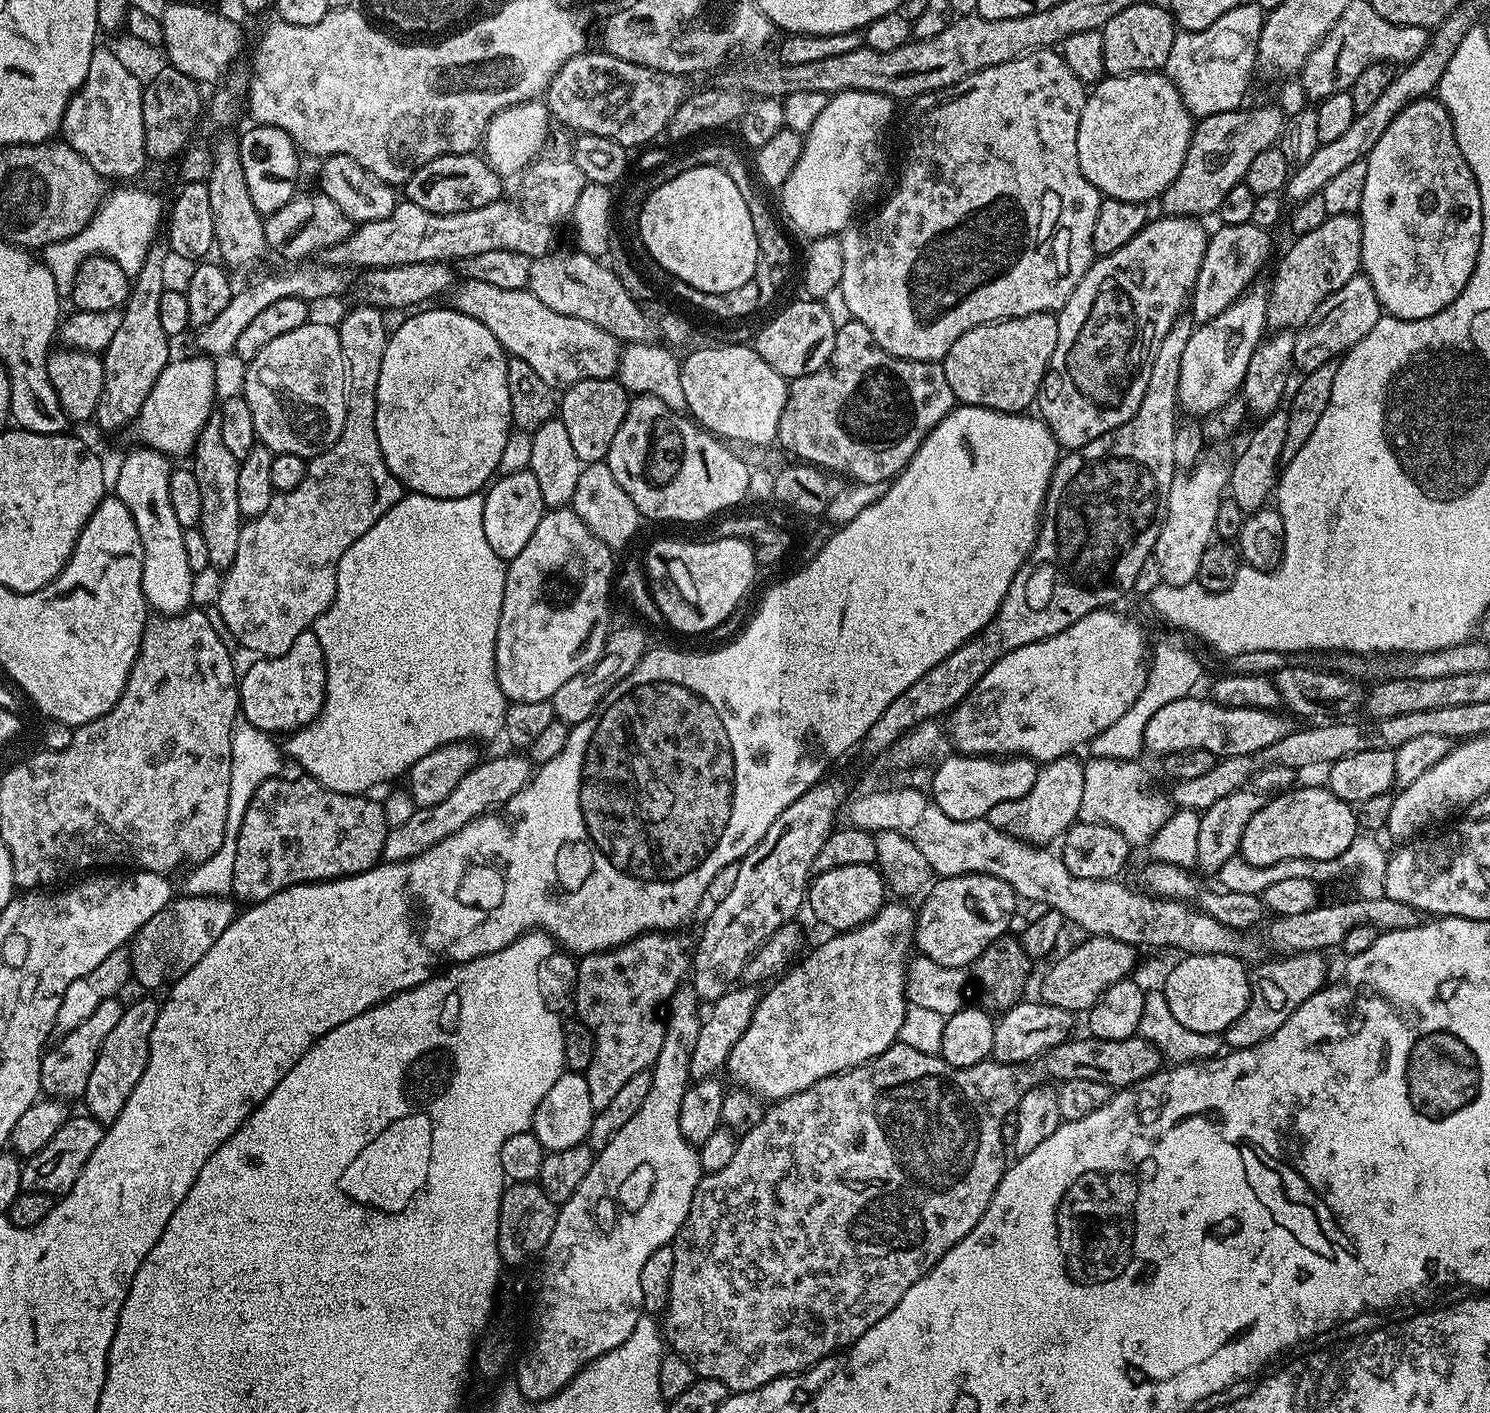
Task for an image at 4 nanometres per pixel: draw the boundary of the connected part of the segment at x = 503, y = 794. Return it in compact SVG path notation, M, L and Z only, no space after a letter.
M512 755L516 756L496 756L493 760L481 759L476 768L470 770L470 774L466 774L466 778L462 778L462 782L458 782L458 786L454 786L454 790L450 790L446 798L442 798L442 802L434 806L417 808L414 818L410 818L406 826L389 828L384 843L383 859L389 864L397 864L421 856L432 846L438 846L438 842L450 838L450 834L462 830L462 826L466 826L471 820L485 816L510 798L514 798L514 794L518 794L518 790L525 788L528 781L532 779L534 765L527 755Z

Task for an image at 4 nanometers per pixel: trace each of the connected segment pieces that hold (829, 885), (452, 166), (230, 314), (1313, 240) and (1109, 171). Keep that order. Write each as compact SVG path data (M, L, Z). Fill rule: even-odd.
M863 864L862 866L838 866L834 870L818 872L811 877L806 893L806 904L809 909L812 907L813 914L826 927L832 928L828 930L831 930L833 933L848 932L852 928L862 926L870 918L874 918L878 914L878 910L884 907L886 903L884 886L886 890L886 876L879 867L871 864Z
M467 152L439 156L421 168L415 168L407 184L403 185L402 192L407 200L414 202L414 206L422 206L422 210L459 217L466 210L478 210L501 199L505 195L503 183L505 181L500 173L489 166L483 155Z
M310 260L289 268L286 272L270 274L258 282L240 290L237 289L227 303L225 310L222 310L213 322L207 323L196 333L197 348L203 355L212 358L231 355L235 351L239 335L246 330L259 311L266 310L271 303L278 302L281 298L296 297L309 304L314 304L316 300L324 300L336 296L348 289L352 284L353 271L343 265L326 264L323 261Z
M1359 215L1327 216L1318 230L1296 236L1293 241L1276 268L1276 278L1268 292L1268 328L1272 330L1303 328L1330 294L1342 290L1342 286L1361 271L1362 226Z
M1163 71L1131 72L1128 76L1105 75L1099 84L1087 93L1082 110L1082 118L1078 122L1078 166L1082 166L1082 174L1086 174L1088 181L1095 186L1105 197L1113 200L1139 200L1152 202L1152 199L1163 197L1164 192L1178 178L1178 170L1182 170L1182 162L1186 162L1186 152L1192 142L1194 116L1184 104L1184 98L1174 82L1169 80Z

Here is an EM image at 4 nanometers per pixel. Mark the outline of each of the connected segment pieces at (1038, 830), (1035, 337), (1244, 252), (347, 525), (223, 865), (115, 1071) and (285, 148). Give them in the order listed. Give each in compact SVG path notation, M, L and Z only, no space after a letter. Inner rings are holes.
M1076 756L1047 761L1037 771L1035 784L1022 799L1000 802L986 819L1000 830L1034 845L1059 839L1078 819L1084 794L1085 765Z
M1050 312L1026 314L1013 320L998 320L994 324L983 324L974 330L966 330L954 346L943 358L946 382L950 382L950 390L954 390L957 401L969 408L989 408L995 412L1023 413L1037 403L1040 385L1048 369L1050 358L1054 354L1054 346L1058 346L1058 322Z
M1251 223L1225 224L1217 229L1209 235L1206 254L1192 288L1190 315L1196 324L1210 322L1210 318L1222 314L1222 310L1249 291L1257 283L1256 275L1267 266L1272 256L1272 240L1267 228Z
M361 303L359 307L350 309L341 318L340 324L338 323L340 341L342 342L342 354L348 367L346 422L342 426L342 434L338 438L338 442L334 442L334 446L330 446L330 450L326 450L321 456L313 456L307 461L308 469L306 474L302 478L302 482L298 482L298 486L294 486L294 490L273 495L270 506L266 506L266 510L262 510L262 514L251 517L241 527L240 537L238 538L238 554L234 558L232 565L223 573L224 581L220 584L220 603L218 603L218 609L221 617L224 619L227 635L229 637L232 635L242 647L256 652L252 654L260 658L286 654L286 650L290 650L290 646L294 646L294 638L298 638L298 634L309 631L315 625L319 616L332 604L332 599L336 593L336 571L338 570L338 562L342 558L342 554L346 554L346 550L350 550L350 546L354 546L354 542L358 542L358 538L362 538L362 534L366 534L366 530L370 530L370 526L374 526L374 522L378 522L378 518L382 518L382 514L386 514L386 510L390 510L390 506L397 504L406 494L404 485L400 483L398 478L394 478L394 474L390 474L390 466L386 466L386 462L382 458L382 450L378 446L378 430L376 429L378 373L382 370L382 354L386 354L390 328L389 325L384 325L385 313L381 309L372 308L366 303Z
M249 722L237 723L236 729L232 732L232 742L230 750L230 810L228 811L228 821L226 822L226 834L222 846L218 846L218 850L214 854L210 854L210 858L206 858L201 864L195 865L191 869L192 873L184 880L184 888L182 888L185 896L228 896L232 892L234 886L234 858L238 854L238 836L240 827L244 822L244 815L247 813L252 799L256 791L267 780L277 779L281 775L280 772L280 752L282 756L282 748L275 744L273 737L269 733L264 732L258 726L254 726Z
M136 1000L125 1007L118 1026L106 1034L106 1042L102 1042L98 1058L94 1062L94 1070L90 1070L90 1082L86 1082L86 1090L82 1097L87 1115L94 1117L105 1126L112 1124L122 1114L130 1094L134 1094L134 1086L138 1086L138 1078L148 1065L150 1054L150 1034L154 1030L154 1022L158 1022L161 1001Z
M253 123L251 127L238 136L242 174L246 174L246 186L250 190L254 210L266 217L286 206L286 202L290 202L297 195L296 179L300 176L302 156L286 130L269 124Z

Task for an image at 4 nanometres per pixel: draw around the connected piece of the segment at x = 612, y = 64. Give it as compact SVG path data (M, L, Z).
M590 50L568 59L559 68L544 100L551 117L574 132L610 138L632 150L665 133L669 121L689 95L686 82L684 76L618 59L602 50Z

